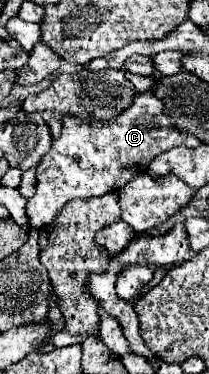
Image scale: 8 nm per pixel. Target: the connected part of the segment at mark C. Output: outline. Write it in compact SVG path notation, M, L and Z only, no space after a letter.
M137 94L133 98L131 106L121 112L113 122L81 122L81 118L73 118L73 114L67 114L61 118L63 128L59 138L53 140L53 146L49 154L41 160L41 166L37 166L37 192L33 198L27 200L27 216L33 228L47 226L59 210L65 206L65 202L75 198L91 198L91 196L103 196L107 192L121 190L127 182L137 178L137 174L145 174L149 164L165 150L171 150L175 146L189 146L189 134L177 132L175 121L165 114L165 107L161 100L153 98L153 94Z

